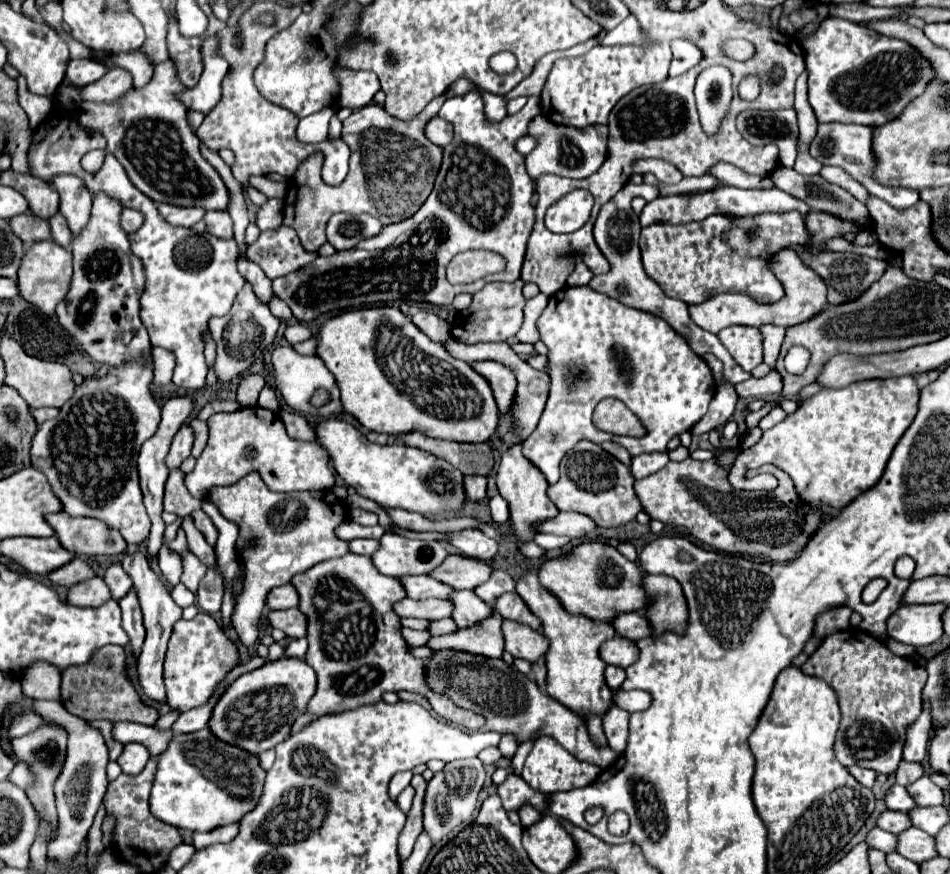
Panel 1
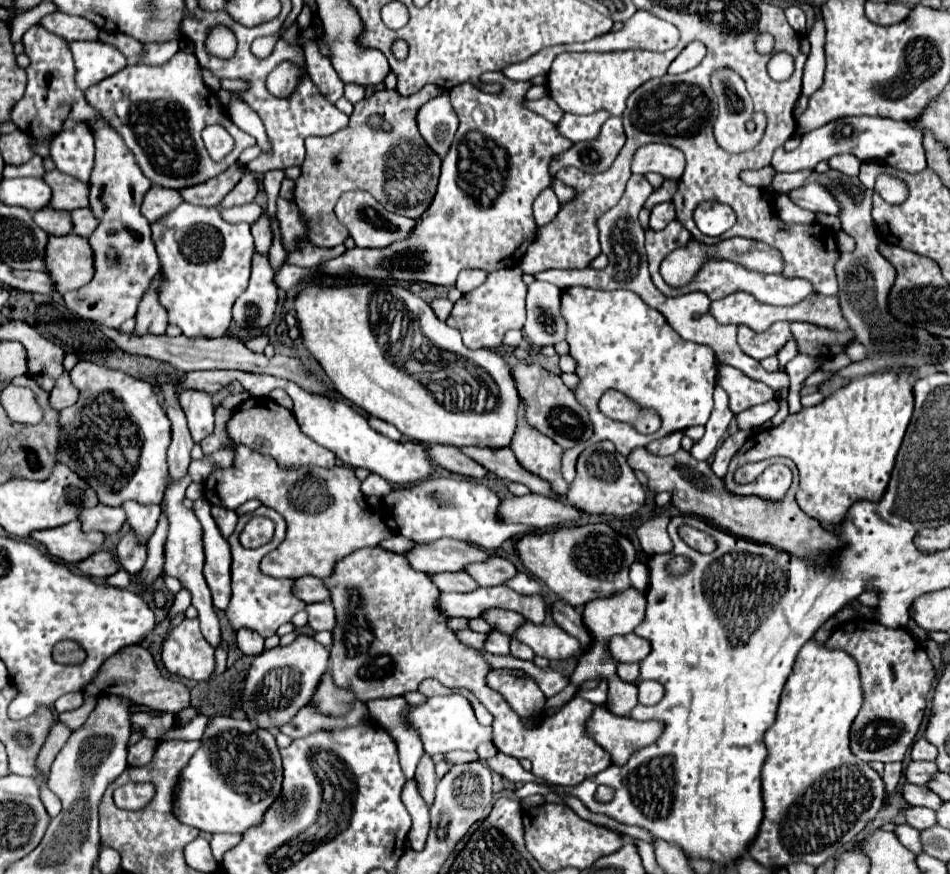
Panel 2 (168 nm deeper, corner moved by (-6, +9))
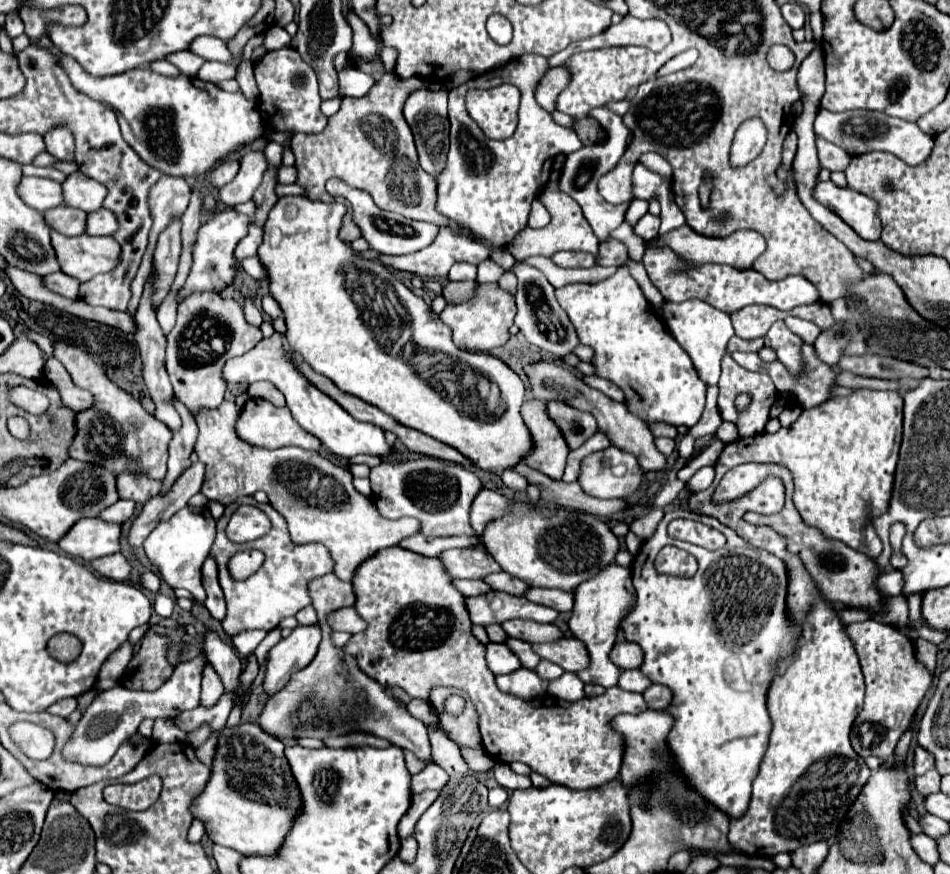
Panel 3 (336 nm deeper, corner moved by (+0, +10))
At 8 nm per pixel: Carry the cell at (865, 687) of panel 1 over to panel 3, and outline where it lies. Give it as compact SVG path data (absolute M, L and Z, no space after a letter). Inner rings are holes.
M865 620L847 626L847 634L859 656L865 676L865 706L853 722L851 746L861 756L877 756L881 760L893 758L899 738L907 732L913 714L931 688L931 672L915 658L913 642L895 626Z

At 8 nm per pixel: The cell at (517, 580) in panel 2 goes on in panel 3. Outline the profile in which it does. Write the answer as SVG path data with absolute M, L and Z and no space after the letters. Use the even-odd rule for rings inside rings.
M529 588L525 592L525 598L535 602L535 604L543 604L549 608L555 608L559 612L571 612L573 608L573 594L563 592L563 590L549 590L549 588Z

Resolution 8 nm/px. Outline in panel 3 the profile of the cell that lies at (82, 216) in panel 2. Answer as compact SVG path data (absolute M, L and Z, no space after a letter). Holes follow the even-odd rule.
M99 208L95 212L87 212L85 220L85 234L91 236L111 236L113 230L117 230L117 220L113 218L113 212Z

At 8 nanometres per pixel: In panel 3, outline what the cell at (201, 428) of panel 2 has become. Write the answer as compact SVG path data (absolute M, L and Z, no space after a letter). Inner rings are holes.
M205 292L193 294L177 310L177 324L167 334L167 374L171 378L175 396L197 416L199 410L213 410L223 402L225 380L221 378L221 366L261 342L261 330L247 324L241 306L235 300L225 300L221 294Z

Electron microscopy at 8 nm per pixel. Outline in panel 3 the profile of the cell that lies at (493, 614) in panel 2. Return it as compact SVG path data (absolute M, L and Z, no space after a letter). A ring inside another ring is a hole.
M507 620L501 622L501 628L513 636L521 638L525 642L551 642L561 636L561 630L553 624L537 624L533 620Z

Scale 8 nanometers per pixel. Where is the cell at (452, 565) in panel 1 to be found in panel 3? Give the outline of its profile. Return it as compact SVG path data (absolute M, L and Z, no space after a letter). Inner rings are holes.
M505 570L495 572L495 574L489 574L489 576L485 576L483 580L485 580L493 590L503 590L503 592L509 592L509 594L513 594L513 596L521 596L521 594L529 588L523 580L511 576L511 574L505 572Z

